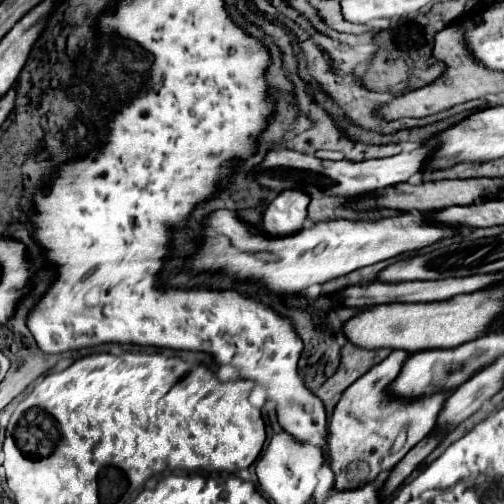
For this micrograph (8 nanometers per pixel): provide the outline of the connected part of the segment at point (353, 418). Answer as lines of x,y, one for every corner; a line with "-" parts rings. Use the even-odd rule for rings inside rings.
392,350
388,358
384,358
380,364
372,366
362,378
352,382
342,392
338,404
330,412
330,434
328,434
328,440
326,440
326,462
334,472
334,478
336,478
334,488
336,490
356,490
356,488
362,488
364,484
376,480
380,474
382,476
388,474
406,456
406,452
412,446
416,446
422,438
426,438
430,434
430,430
434,428
436,414
440,412
440,408
442,408
444,400
450,396
450,392
446,396
428,396
428,398
414,400
414,402
394,400
384,392
386,384
390,384
390,380
394,380
394,376
398,376
406,356
408,356
408,352

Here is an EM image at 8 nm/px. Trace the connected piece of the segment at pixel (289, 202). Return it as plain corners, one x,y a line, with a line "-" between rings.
282,192
278,194
266,208
262,218
262,232
266,236
290,236
292,232
300,232
306,222
306,208
310,204
310,196
306,192

